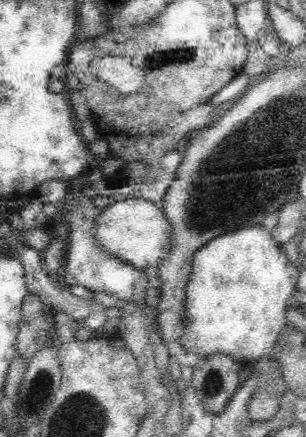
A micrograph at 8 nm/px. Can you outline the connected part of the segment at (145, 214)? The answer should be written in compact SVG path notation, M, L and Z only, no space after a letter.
M132 197L108 205L95 220L94 234L104 250L139 269L156 268L169 253L173 241L172 225L161 203Z

